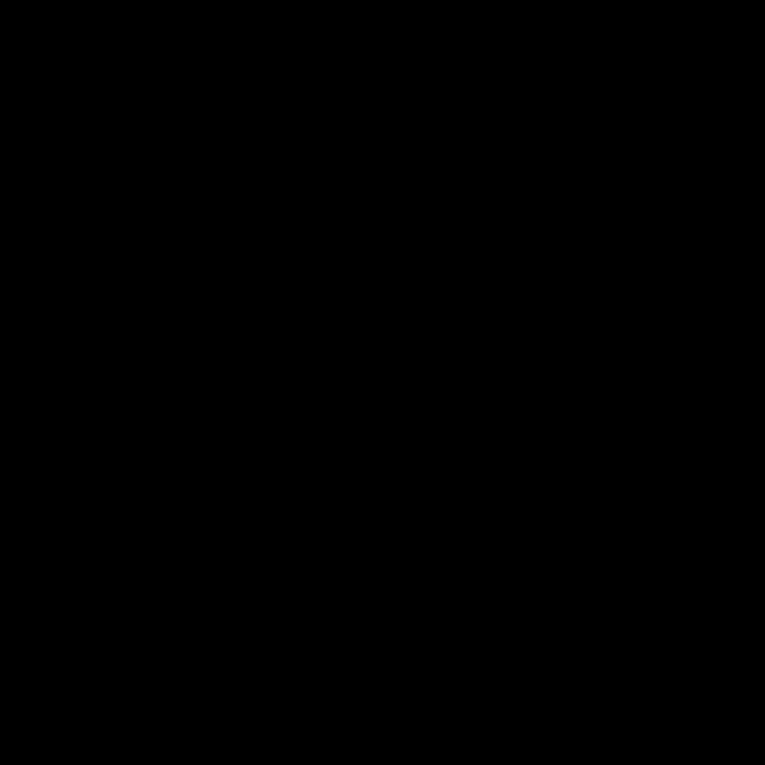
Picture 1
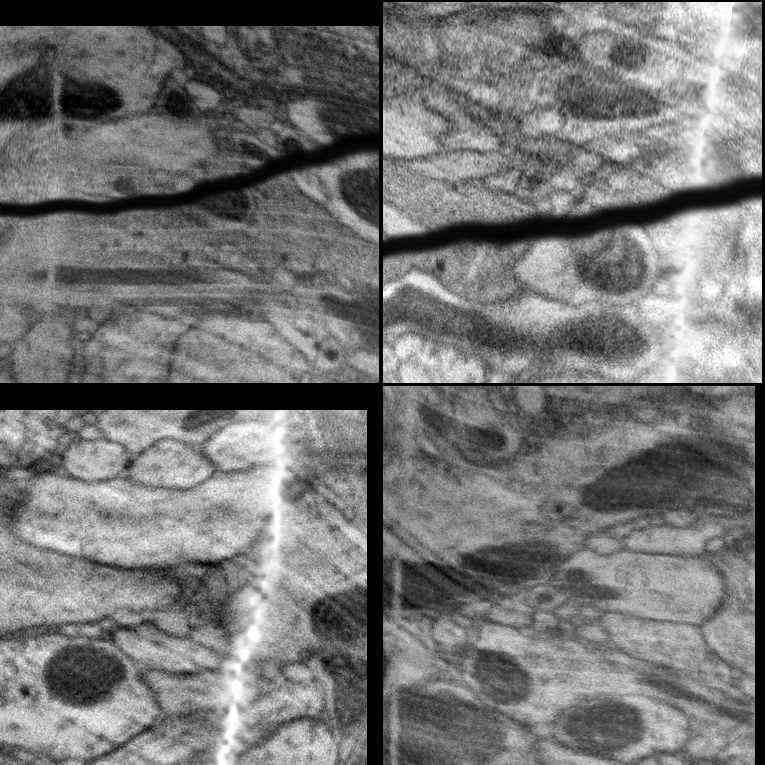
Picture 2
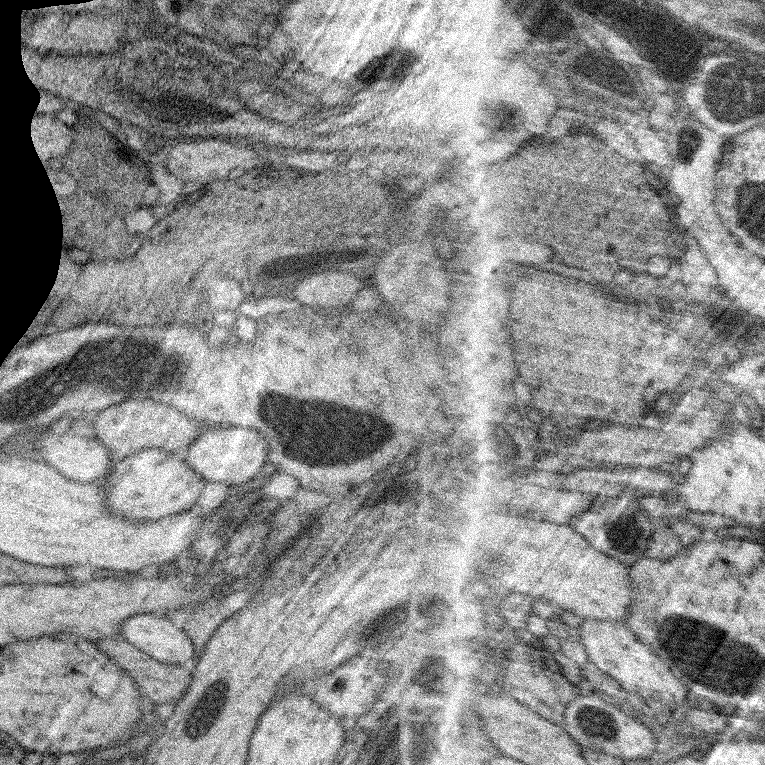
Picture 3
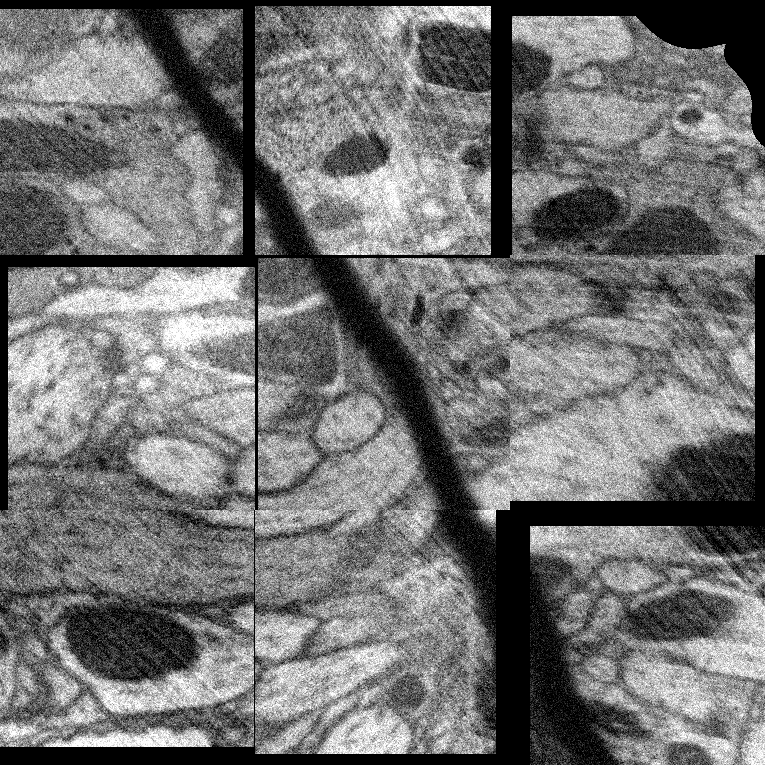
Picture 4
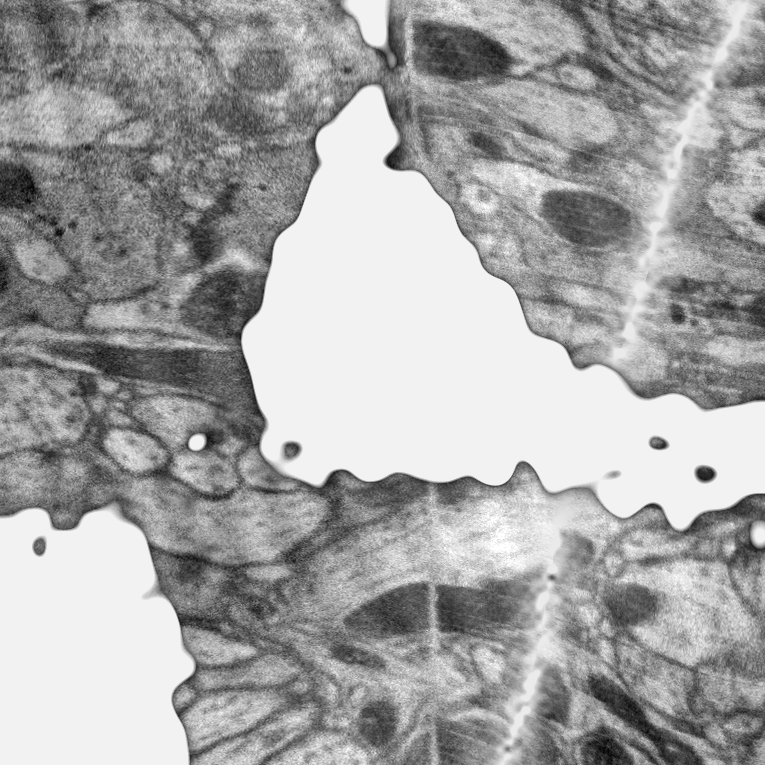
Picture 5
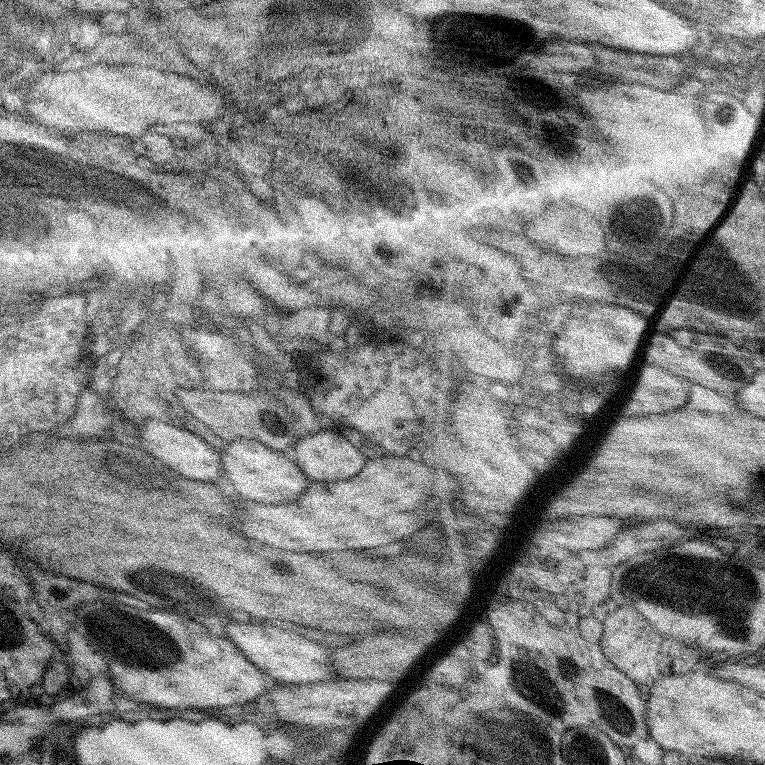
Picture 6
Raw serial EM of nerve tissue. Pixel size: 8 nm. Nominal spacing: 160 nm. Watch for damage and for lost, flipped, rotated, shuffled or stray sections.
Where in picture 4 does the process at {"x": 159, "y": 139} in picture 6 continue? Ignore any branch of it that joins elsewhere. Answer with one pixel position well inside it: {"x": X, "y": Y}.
{"x": 196, "y": 153}

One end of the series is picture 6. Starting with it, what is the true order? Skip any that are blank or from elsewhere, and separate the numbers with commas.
6, 4, 5, 2, 3

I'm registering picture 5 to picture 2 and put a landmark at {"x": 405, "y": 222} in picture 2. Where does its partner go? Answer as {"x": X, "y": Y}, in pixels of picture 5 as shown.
{"x": 8, "y": 224}

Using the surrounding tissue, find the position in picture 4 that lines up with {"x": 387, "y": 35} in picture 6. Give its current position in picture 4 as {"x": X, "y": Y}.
{"x": 394, "y": 41}

